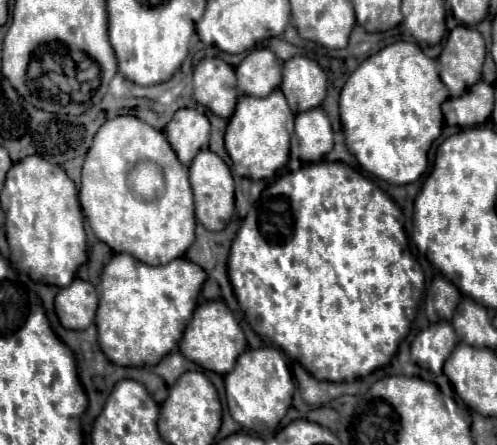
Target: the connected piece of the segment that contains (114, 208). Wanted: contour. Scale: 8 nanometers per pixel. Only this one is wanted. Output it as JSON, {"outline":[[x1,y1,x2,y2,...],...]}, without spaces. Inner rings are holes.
{"outline":[[134,115,106,121,94,135,82,167,80,205,98,239,116,253,128,253,146,265,166,265,182,257,194,243,194,201,188,181,188,167,180,165,162,131],[138,161,152,161,162,167,166,191,160,199,140,199,128,183,128,173]]}

